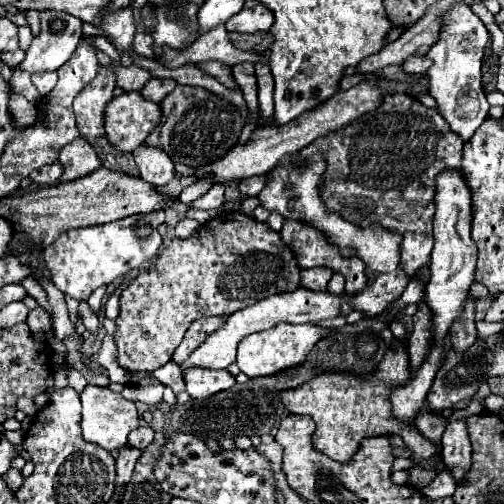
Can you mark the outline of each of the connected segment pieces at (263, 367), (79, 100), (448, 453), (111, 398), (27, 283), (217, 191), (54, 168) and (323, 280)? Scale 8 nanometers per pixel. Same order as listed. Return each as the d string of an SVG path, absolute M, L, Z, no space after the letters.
M281 322L279 326L273 326L271 330L263 330L263 332L249 334L247 338L243 338L243 342L239 342L239 346L237 346L235 362L237 362L239 370L245 372L249 378L275 374L285 368L301 364L305 360L307 352L315 346L315 342L319 342L327 334L331 334L331 328L321 328L315 324L283 324Z
M99 68L95 80L91 80L75 98L73 110L79 126L79 134L83 138L95 140L105 136L105 108L113 100L115 76L107 68Z
M459 418L453 424L449 422L441 440L443 464L453 470L457 482L463 480L465 472L471 466L471 442L469 442L465 420L467 418Z
M87 384L85 390L81 392L81 404L83 404L83 418L81 418L79 426L83 430L83 438L109 452L123 448L127 444L129 432L139 428L139 414L137 414L135 404L125 400L121 394L113 392L107 386Z
M23 278L23 288L27 290L27 294L29 296L33 296L39 304L43 304L43 308L47 310L47 312L51 312L51 306L47 304L47 294L45 294L45 290L39 286L39 282L35 280L35 278Z
M219 182L219 184L213 184L213 188L211 188L205 196L197 198L197 200L193 202L193 208L217 210L217 208L223 206L223 200L225 200L225 184Z
M57 162L57 164L51 164L51 166L43 166L43 168L39 168L39 170L33 170L31 172L31 182L33 184L37 184L37 186L55 186L55 184L59 184L59 178L61 178L61 174L63 174L63 168L61 168L61 164Z
M317 266L317 268L311 268L311 270L303 270L301 272L301 286L311 288L311 290L325 290L331 276L333 276L333 270L327 268L327 266L321 266L321 268Z

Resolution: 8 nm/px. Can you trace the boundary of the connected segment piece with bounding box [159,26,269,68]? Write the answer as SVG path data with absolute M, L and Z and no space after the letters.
M217 26L217 28L209 30L207 34L199 36L191 46L183 48L183 50L163 46L163 56L159 58L159 64L165 68L179 68L179 66L195 64L195 62L203 62L203 60L219 60L229 66L235 66L235 64L245 61L269 64L269 58L264 54L243 52L243 50L231 46L225 26Z

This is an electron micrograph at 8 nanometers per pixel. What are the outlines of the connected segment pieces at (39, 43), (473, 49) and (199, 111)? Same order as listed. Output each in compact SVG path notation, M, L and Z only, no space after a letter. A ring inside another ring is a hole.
M49 10L39 14L39 18L41 18L41 30L33 38L31 46L25 52L25 60L17 68L21 72L29 72L29 74L55 72L71 58L77 44L81 42L83 20L71 14L55 14ZM53 20L63 20L65 30L53 32L51 30Z
M457 2L451 10L443 12L439 40L427 52L427 58L431 58L433 62L427 70L427 76L431 80L429 94L437 100L437 110L443 118L447 118L451 130L457 132L465 142L483 124L491 108L481 86L481 60L489 36L491 34L479 20L479 16L475 16L467 4Z
M179 84L173 92L169 92L163 98L161 108L163 108L161 124L147 136L145 144L155 148L159 146L175 162L187 164L191 168L207 166L207 162L223 158L223 154L227 154L227 150L231 150L237 144L239 134L245 126L241 110L235 104L199 86Z

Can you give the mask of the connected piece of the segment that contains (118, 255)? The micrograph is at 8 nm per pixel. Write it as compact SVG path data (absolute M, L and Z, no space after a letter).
M159 210L61 234L51 246L47 246L47 250L43 250L45 266L51 274L51 280L65 296L71 296L79 302L87 300L93 290L113 284L117 278L127 276L131 270L143 268L143 264L149 264L157 256L163 244L157 228L163 222L165 212Z

